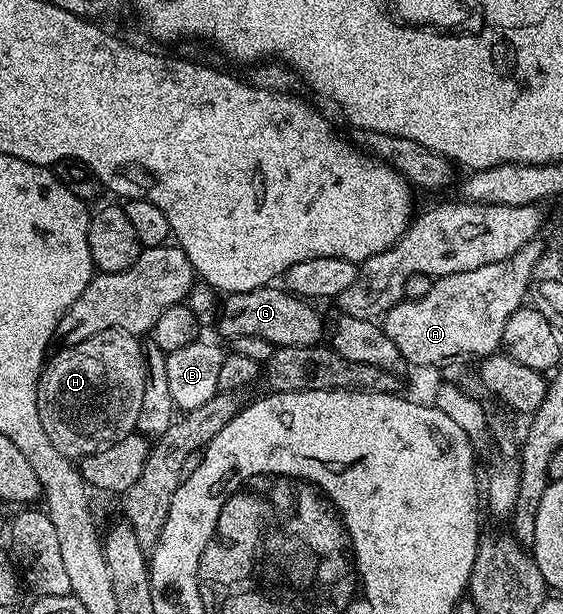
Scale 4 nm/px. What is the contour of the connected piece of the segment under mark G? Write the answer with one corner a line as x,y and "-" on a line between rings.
259,287
251,292
228,295
216,311
217,330
226,340
239,336
263,336
271,340
274,348
279,346
315,346
325,334
325,322
317,315
316,305
304,298
277,287

